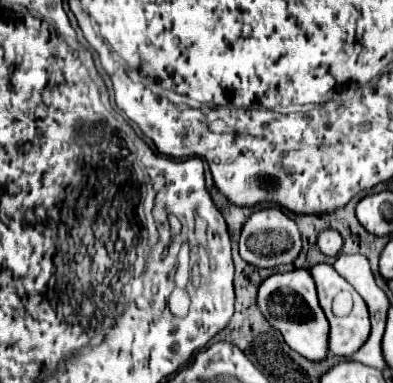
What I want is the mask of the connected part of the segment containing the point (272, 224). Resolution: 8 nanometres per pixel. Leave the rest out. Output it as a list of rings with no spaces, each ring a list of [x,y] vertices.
[[[275,206],[261,208],[253,212],[245,222],[239,238],[239,254],[245,262],[261,268],[273,268],[279,264],[293,262],[299,252],[301,252],[301,236],[299,236],[297,224],[291,218],[287,218],[279,208]]]

